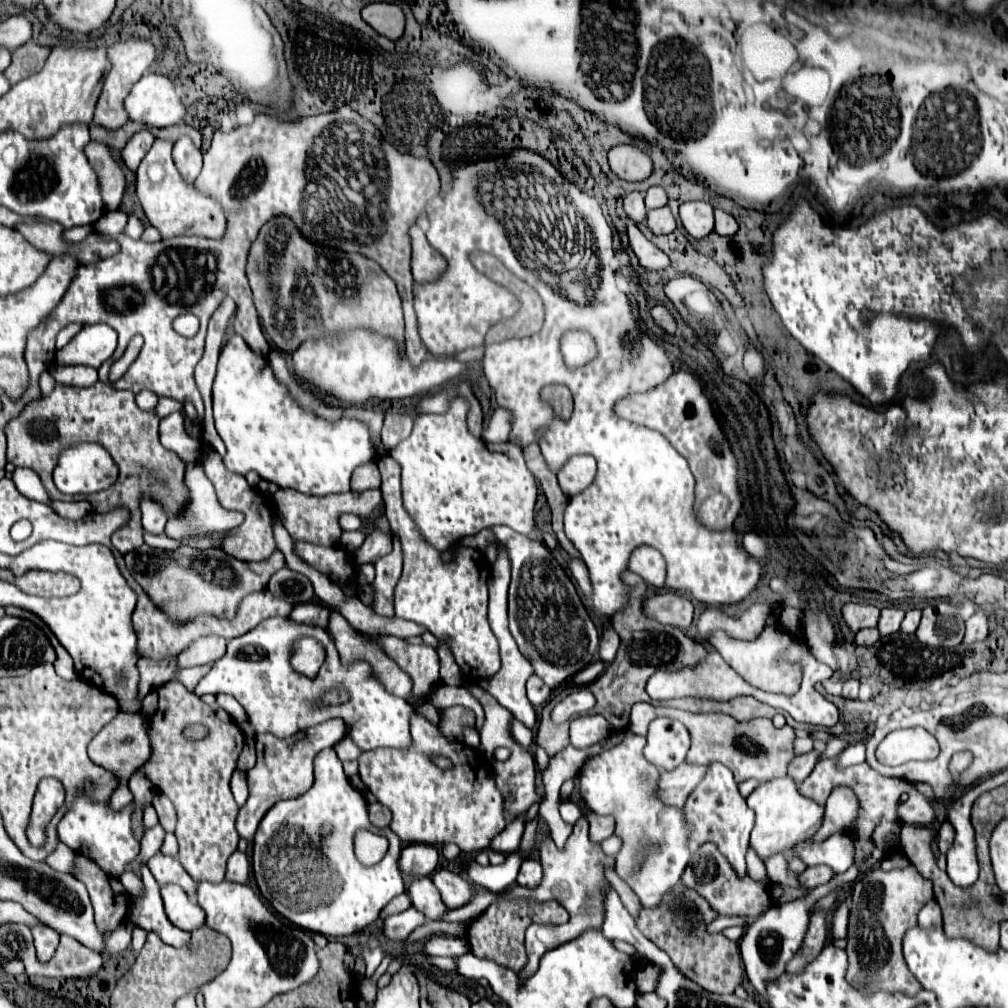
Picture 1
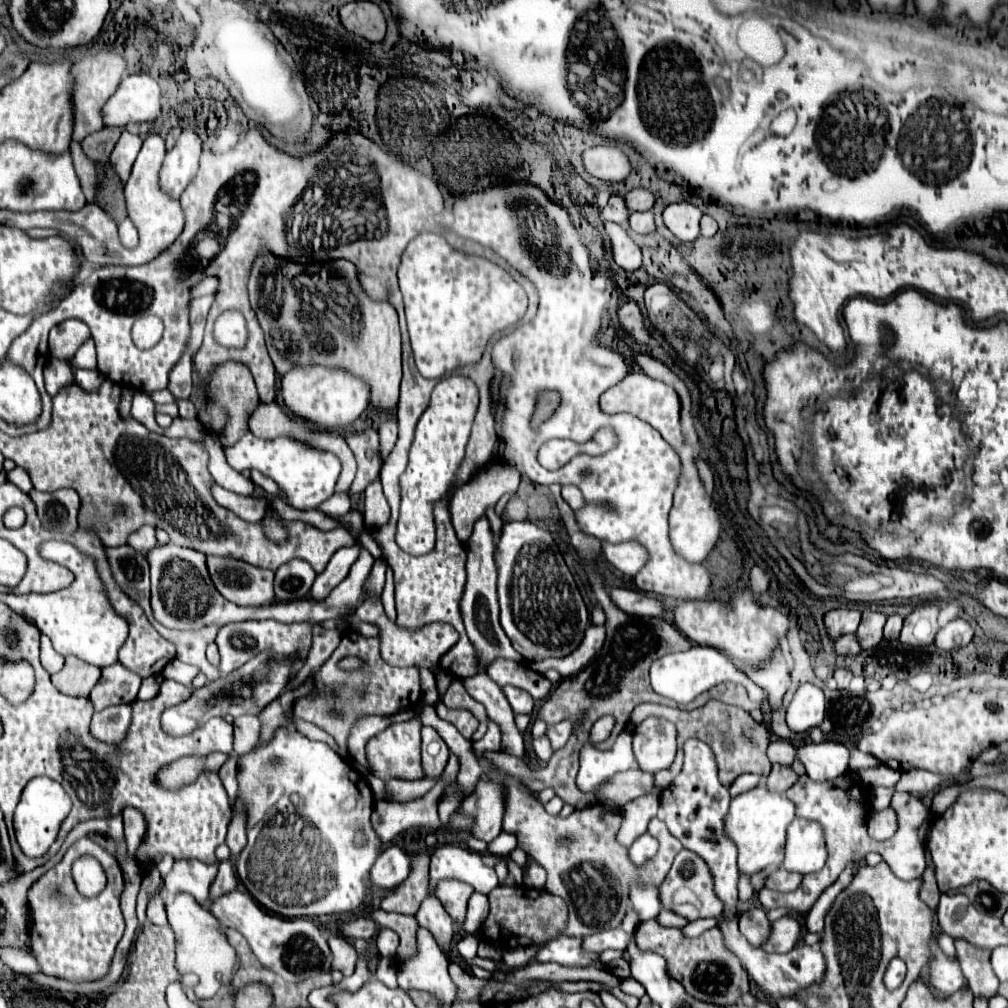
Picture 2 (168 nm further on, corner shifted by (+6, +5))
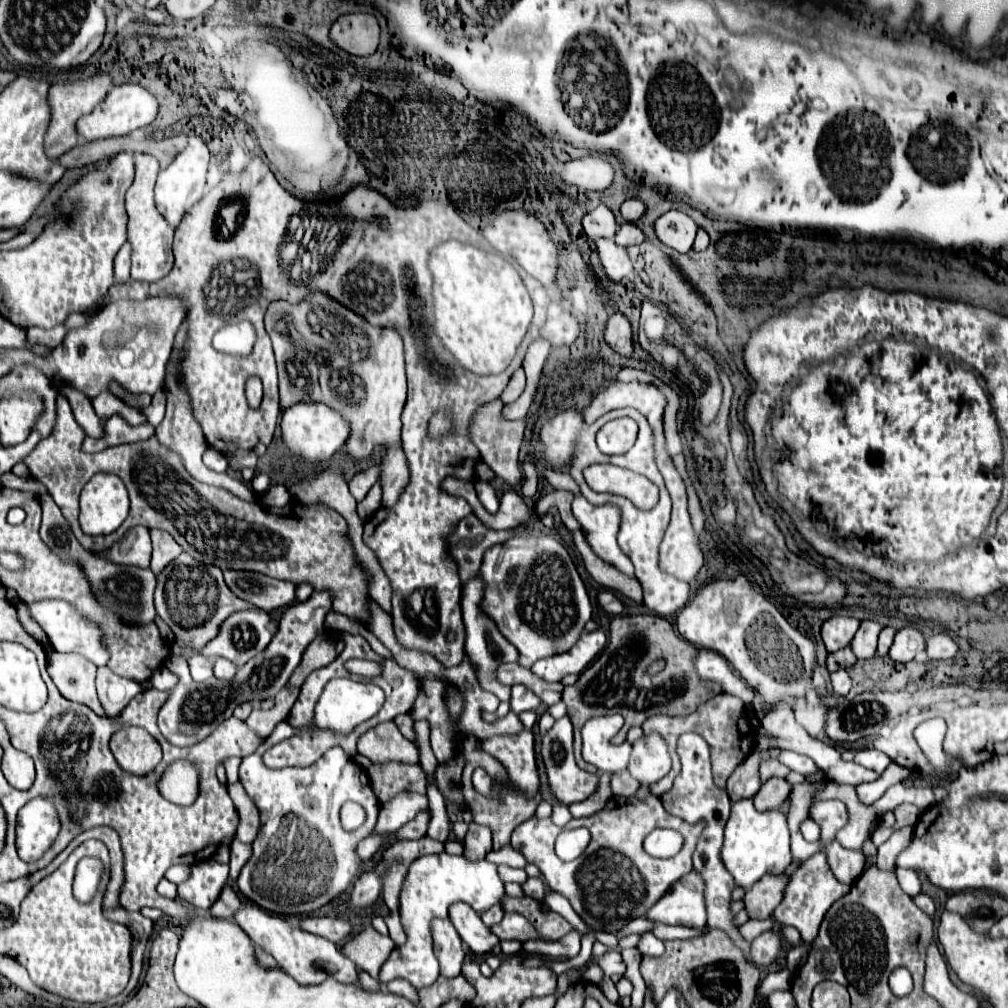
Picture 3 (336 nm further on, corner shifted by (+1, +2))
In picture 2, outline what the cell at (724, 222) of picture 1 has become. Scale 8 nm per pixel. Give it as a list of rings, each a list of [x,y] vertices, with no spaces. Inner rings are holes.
[[[703,215],[703,219],[701,219],[701,235],[703,237],[713,237],[717,231],[719,231],[717,221],[711,215]]]

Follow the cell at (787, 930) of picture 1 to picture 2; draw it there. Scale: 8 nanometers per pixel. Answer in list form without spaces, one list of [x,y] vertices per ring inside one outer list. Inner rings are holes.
[[[749,909],[739,917],[739,929],[751,947],[759,949],[765,945],[771,933],[771,921],[767,919],[765,909]]]

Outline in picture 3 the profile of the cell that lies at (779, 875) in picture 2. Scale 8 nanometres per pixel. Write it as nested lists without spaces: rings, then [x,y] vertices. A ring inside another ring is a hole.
[[[764,876],[764,880],[758,880],[750,890],[746,890],[742,902],[748,918],[770,918],[774,908],[782,900],[784,884],[788,884],[788,878],[784,876]]]

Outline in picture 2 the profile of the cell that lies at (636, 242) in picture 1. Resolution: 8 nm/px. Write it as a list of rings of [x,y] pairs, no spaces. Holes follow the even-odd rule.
[[[605,223],[605,231],[611,237],[613,257],[615,257],[617,265],[627,271],[639,269],[641,261],[643,261],[643,253],[639,249],[639,245],[629,237],[627,229],[621,225],[615,225],[615,223]]]

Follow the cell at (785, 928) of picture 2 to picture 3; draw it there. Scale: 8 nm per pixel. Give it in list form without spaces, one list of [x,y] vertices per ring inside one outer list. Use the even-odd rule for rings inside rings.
[[[764,932],[756,940],[752,940],[750,958],[756,966],[766,968],[772,962],[776,962],[780,952],[782,952],[782,938],[776,932]]]

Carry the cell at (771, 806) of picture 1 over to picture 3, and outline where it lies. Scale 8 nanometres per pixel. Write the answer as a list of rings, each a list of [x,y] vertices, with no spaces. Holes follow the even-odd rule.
[[[740,800],[732,804],[730,818],[726,822],[724,846],[720,858],[728,872],[732,874],[736,886],[750,888],[766,874],[782,874],[784,868],[792,862],[790,854],[790,832],[786,824],[786,816],[780,810],[772,812],[756,812],[752,800]]]

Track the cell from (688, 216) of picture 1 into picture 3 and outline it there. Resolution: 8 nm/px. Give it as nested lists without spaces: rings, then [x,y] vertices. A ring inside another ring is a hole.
[[[670,210],[654,222],[654,232],[664,246],[676,252],[688,252],[692,248],[698,226],[684,212]]]

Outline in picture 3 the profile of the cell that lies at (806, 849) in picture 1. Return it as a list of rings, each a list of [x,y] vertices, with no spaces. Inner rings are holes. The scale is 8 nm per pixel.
[[[806,818],[806,820],[800,824],[800,832],[802,832],[802,836],[804,836],[808,842],[816,842],[816,840],[820,838],[820,826],[818,826],[814,820],[810,820],[810,818]]]

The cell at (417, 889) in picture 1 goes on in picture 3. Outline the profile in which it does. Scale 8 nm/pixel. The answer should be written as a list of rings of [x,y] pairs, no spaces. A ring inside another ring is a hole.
[[[434,920],[432,922],[434,936],[434,954],[440,964],[440,976],[456,978],[460,976],[464,950],[458,932],[452,928],[450,920]]]

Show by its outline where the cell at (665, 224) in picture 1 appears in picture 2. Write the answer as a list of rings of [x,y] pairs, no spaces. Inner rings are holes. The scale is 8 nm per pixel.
[[[635,211],[629,217],[629,227],[637,233],[651,233],[655,231],[655,215],[653,211]]]

